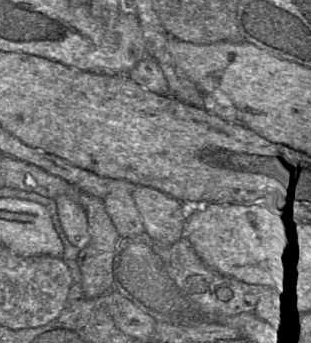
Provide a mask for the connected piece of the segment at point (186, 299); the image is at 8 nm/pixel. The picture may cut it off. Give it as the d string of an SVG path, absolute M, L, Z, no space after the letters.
M146 232L136 236L122 237L114 258L113 275L114 287L112 290L117 290L158 323L178 326L194 326L222 321L227 317L243 312L255 314L255 308L264 293L269 289L265 285L248 284L239 281L212 268L199 255L188 237L169 244L153 239Z

